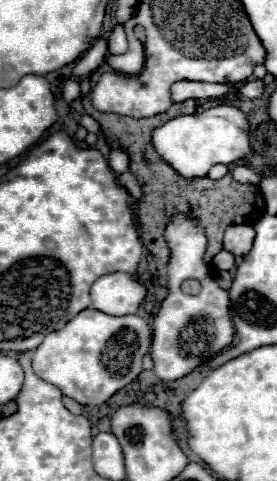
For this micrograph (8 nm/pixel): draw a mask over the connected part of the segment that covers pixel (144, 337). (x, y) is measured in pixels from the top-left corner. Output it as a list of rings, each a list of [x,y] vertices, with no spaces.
[[[87,308],[79,312],[73,320],[69,320],[61,330],[49,332],[45,340],[39,344],[37,350],[33,350],[33,370],[39,378],[45,382],[57,386],[63,396],[73,398],[81,406],[91,406],[91,404],[105,404],[117,390],[125,388],[137,376],[143,372],[143,356],[151,348],[151,328],[147,320],[139,314],[127,314],[127,316],[109,316],[99,310]]]

